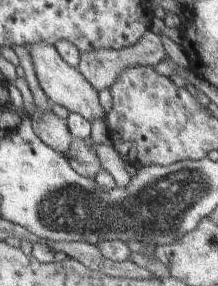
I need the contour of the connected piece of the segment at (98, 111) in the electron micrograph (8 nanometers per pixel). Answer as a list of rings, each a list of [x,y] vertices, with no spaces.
[[[36,43],[36,45],[28,45],[27,49],[30,51],[30,57],[32,57],[32,63],[34,64],[40,87],[52,104],[62,105],[70,113],[80,114],[88,121],[94,121],[94,119],[106,121],[107,113],[104,111],[102,105],[100,105],[98,91],[86,81],[86,77],[80,73],[77,67],[71,66],[58,53],[58,50],[53,45]]]

